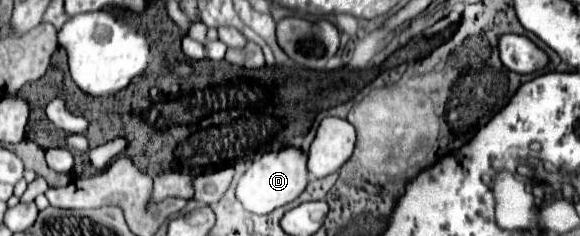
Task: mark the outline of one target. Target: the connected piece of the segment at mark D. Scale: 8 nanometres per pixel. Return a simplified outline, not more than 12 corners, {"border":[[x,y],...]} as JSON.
{"border":[[307,153],[255,159],[237,185],[251,213],[271,213],[307,187]]}

